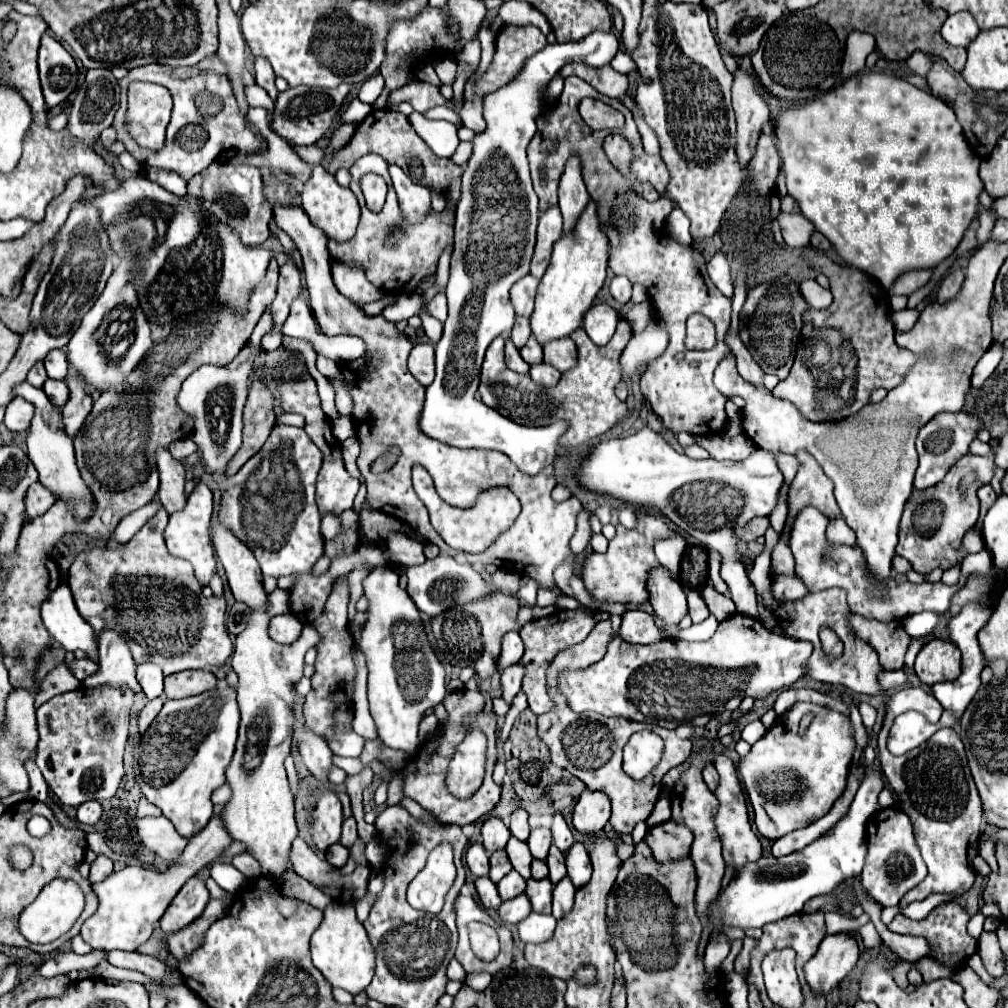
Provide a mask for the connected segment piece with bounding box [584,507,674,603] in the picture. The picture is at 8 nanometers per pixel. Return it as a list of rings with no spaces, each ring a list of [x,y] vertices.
[[[638,509],[638,525],[636,529],[626,529],[616,525],[616,537],[610,541],[608,551],[604,555],[592,553],[584,561],[584,585],[598,599],[608,603],[644,603],[648,601],[648,577],[650,571],[660,567],[654,555],[654,543],[660,539],[668,539],[674,531],[664,523],[662,515],[654,509]]]

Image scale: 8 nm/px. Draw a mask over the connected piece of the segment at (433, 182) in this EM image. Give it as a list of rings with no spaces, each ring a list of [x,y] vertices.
[[[374,109],[356,129],[354,137],[350,139],[350,143],[336,151],[328,171],[334,175],[338,169],[350,169],[352,163],[356,159],[360,159],[362,155],[368,153],[376,153],[380,157],[384,157],[388,163],[398,165],[414,183],[426,187],[426,189],[434,189],[438,193],[444,193],[448,189],[448,185],[462,175],[462,169],[452,161],[452,159],[442,159],[436,157],[432,153],[432,149],[424,143],[424,139],[414,131],[414,127],[410,125],[408,117],[404,113],[398,111],[390,111],[390,109]]]

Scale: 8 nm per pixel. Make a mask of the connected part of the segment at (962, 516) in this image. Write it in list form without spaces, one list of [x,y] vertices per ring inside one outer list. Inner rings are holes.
[[[966,453],[948,473],[946,477],[924,491],[914,491],[904,507],[904,515],[900,521],[900,541],[896,547],[896,553],[902,555],[904,559],[910,561],[912,569],[926,575],[934,569],[950,569],[954,565],[960,565],[962,559],[966,557],[964,549],[962,549],[962,537],[964,533],[976,525],[978,515],[980,515],[980,505],[978,505],[978,497],[976,491],[978,487],[990,483],[990,479],[994,477],[994,453],[990,455],[972,455]],[[976,471],[978,473],[978,481],[968,489],[966,495],[958,493],[958,483],[960,479],[970,473]]]

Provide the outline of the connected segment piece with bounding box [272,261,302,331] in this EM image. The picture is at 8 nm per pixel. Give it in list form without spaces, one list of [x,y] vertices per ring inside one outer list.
[[[290,261],[284,267],[280,267],[280,281],[278,281],[278,293],[276,299],[272,301],[272,315],[274,315],[274,323],[276,329],[280,331],[282,323],[288,317],[290,305],[292,301],[302,293],[302,283],[300,283],[300,273],[296,269],[296,265]]]

